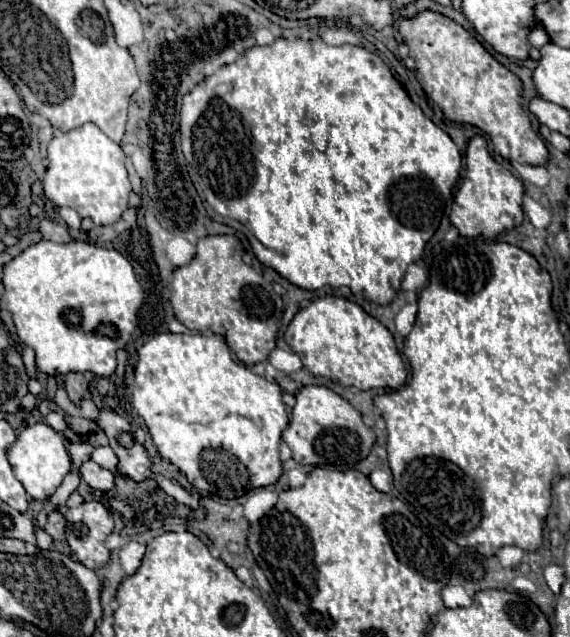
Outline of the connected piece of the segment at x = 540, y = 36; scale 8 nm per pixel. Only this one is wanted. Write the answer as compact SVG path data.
M535 27L535 29L531 31L529 39L531 39L531 45L533 45L533 47L539 47L539 49L551 41L549 33L547 33L543 27Z

